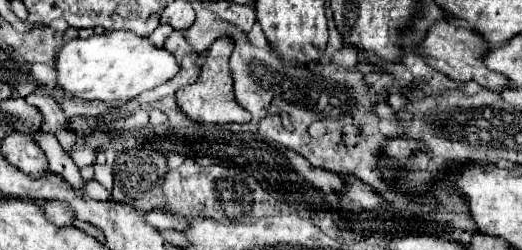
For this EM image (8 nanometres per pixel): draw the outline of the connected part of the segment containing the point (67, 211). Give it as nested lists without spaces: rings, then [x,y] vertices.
[[[47,201],[47,203],[41,205],[41,209],[45,211],[47,219],[49,219],[51,223],[59,225],[59,227],[69,227],[69,225],[73,225],[73,221],[75,221],[73,209],[71,209],[69,205],[61,203],[61,201]]]

